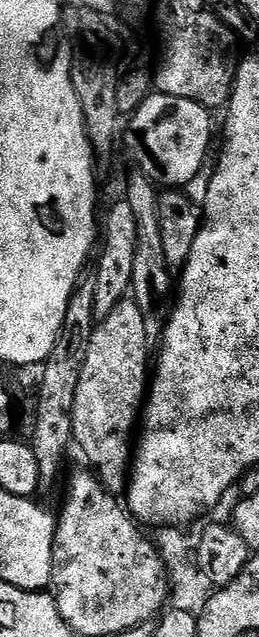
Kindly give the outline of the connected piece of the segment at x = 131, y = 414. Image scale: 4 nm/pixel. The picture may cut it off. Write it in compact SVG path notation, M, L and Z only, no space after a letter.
M130 297L124 299L109 316L97 322L91 333L71 405L73 444L78 445L100 483L115 495L123 494L127 488L132 456L130 433L137 426L150 375L148 346L142 311Z

